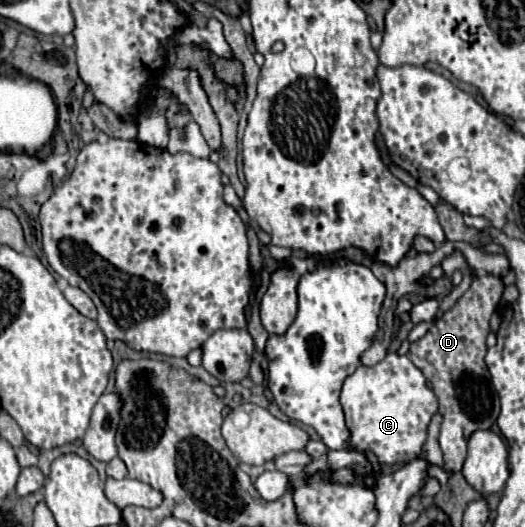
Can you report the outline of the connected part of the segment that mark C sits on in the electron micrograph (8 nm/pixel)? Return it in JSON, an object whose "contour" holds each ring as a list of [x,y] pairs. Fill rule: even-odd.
{"contour":[[[389,353],[373,367],[361,365],[353,375],[349,375],[341,389],[341,405],[351,431],[351,447],[355,451],[329,451],[329,469],[335,471],[341,467],[351,467],[361,475],[371,471],[367,451],[373,453],[379,463],[389,465],[403,465],[415,459],[427,439],[425,429],[437,413],[437,397],[431,389],[427,389],[423,373],[407,355],[397,353]]]}

